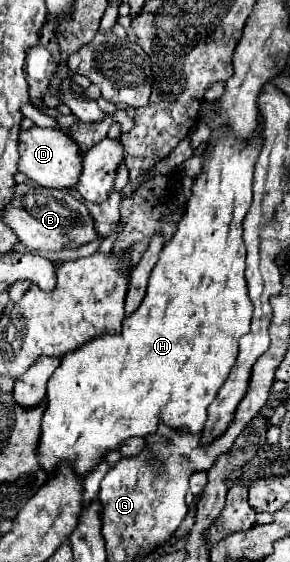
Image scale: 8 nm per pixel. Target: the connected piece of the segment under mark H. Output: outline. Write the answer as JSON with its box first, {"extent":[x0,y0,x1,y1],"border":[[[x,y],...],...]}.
{"extent":[40,121,264,479],"border":[[[260,121],[258,127],[254,129],[254,133],[240,141],[232,129],[218,127],[212,131],[210,141],[206,143],[204,149],[204,167],[200,171],[200,175],[194,179],[192,185],[192,195],[186,203],[186,211],[182,215],[182,219],[178,221],[178,229],[172,235],[172,239],[164,245],[160,259],[156,263],[156,267],[150,273],[148,279],[148,289],[146,289],[146,297],[142,299],[140,307],[124,317],[124,325],[122,325],[122,333],[120,335],[112,335],[112,333],[104,333],[88,343],[84,343],[80,349],[74,349],[74,353],[66,353],[66,357],[62,357],[60,365],[56,367],[54,375],[48,381],[48,407],[46,413],[42,417],[42,437],[40,437],[40,465],[48,471],[48,475],[56,469],[56,465],[64,459],[68,459],[76,471],[76,475],[80,479],[84,479],[92,469],[96,469],[96,465],[102,461],[104,453],[108,449],[118,449],[120,441],[128,439],[128,437],[146,437],[150,433],[154,433],[158,429],[158,423],[166,423],[168,427],[174,429],[186,429],[190,433],[200,433],[204,429],[204,421],[206,421],[206,409],[208,405],[214,401],[218,389],[222,387],[222,383],[226,381],[230,369],[234,367],[236,355],[238,355],[238,339],[242,335],[246,335],[250,331],[250,321],[252,321],[252,303],[248,297],[248,289],[246,289],[246,277],[244,277],[244,269],[246,269],[246,249],[244,249],[244,241],[242,241],[242,221],[250,209],[250,197],[252,197],[252,173],[254,173],[254,163],[260,155],[260,147],[262,147],[262,131],[264,131],[264,123]]]}

